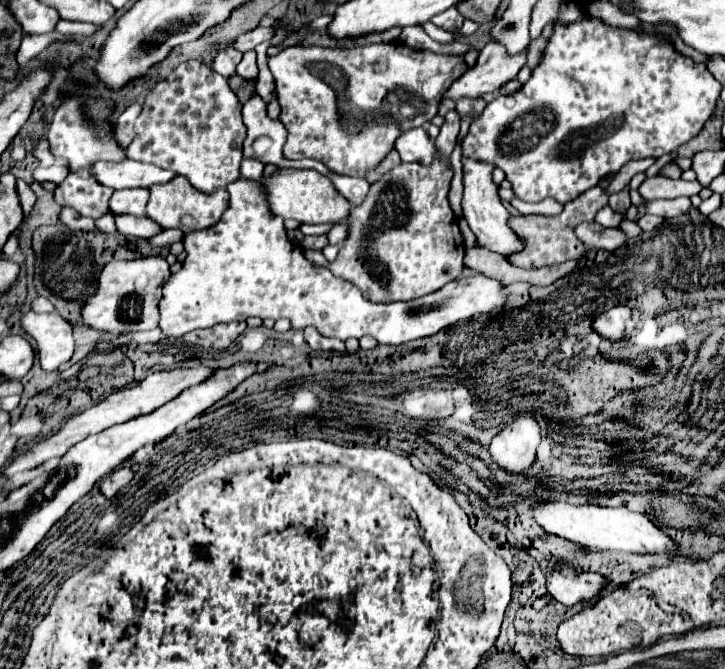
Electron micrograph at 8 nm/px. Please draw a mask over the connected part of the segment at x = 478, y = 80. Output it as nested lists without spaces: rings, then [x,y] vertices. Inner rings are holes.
[[[490,41],[478,57],[478,63],[468,69],[452,87],[444,93],[444,97],[460,99],[460,97],[480,97],[486,91],[498,91],[504,83],[516,79],[518,71],[526,65],[526,49],[518,53],[518,57],[510,57],[502,45]]]

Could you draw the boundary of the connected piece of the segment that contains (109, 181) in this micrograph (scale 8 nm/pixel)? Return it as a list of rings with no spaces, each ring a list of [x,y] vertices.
[[[96,161],[92,167],[92,177],[114,191],[130,187],[150,187],[158,183],[168,183],[176,177],[170,169],[162,169],[140,161]]]

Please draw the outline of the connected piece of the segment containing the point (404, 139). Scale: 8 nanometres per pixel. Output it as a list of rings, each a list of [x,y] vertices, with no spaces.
[[[422,127],[402,133],[402,137],[398,137],[398,141],[394,143],[394,149],[400,153],[402,161],[420,161],[424,165],[428,165],[436,153],[434,143]]]

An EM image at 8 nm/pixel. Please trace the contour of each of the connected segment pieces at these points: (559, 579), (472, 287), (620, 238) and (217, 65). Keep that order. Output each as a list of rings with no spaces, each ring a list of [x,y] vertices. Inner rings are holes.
[[[566,559],[556,561],[552,571],[546,573],[546,589],[548,593],[572,607],[584,599],[592,599],[604,587],[604,577],[598,573],[578,573]]]
[[[238,179],[226,191],[230,193],[226,213],[210,229],[184,237],[184,265],[162,285],[162,301],[158,301],[162,337],[178,339],[194,329],[246,321],[248,317],[286,317],[292,321],[292,329],[314,325],[322,335],[340,337],[342,341],[348,337],[360,339],[370,333],[378,343],[402,345],[434,335],[458,321],[502,311],[506,305],[502,283],[484,275],[454,279],[454,283],[446,283],[438,293],[412,301],[370,303],[356,285],[304,257],[304,249],[288,239],[282,219],[268,211],[268,201],[260,193],[258,181]]]
[[[598,223],[576,225],[574,233],[586,245],[586,249],[616,249],[626,243],[626,237],[620,229],[606,229]]]
[[[224,47],[216,53],[214,61],[212,61],[212,69],[224,77],[230,77],[236,73],[236,65],[242,59],[242,53],[238,53],[232,47]]]

